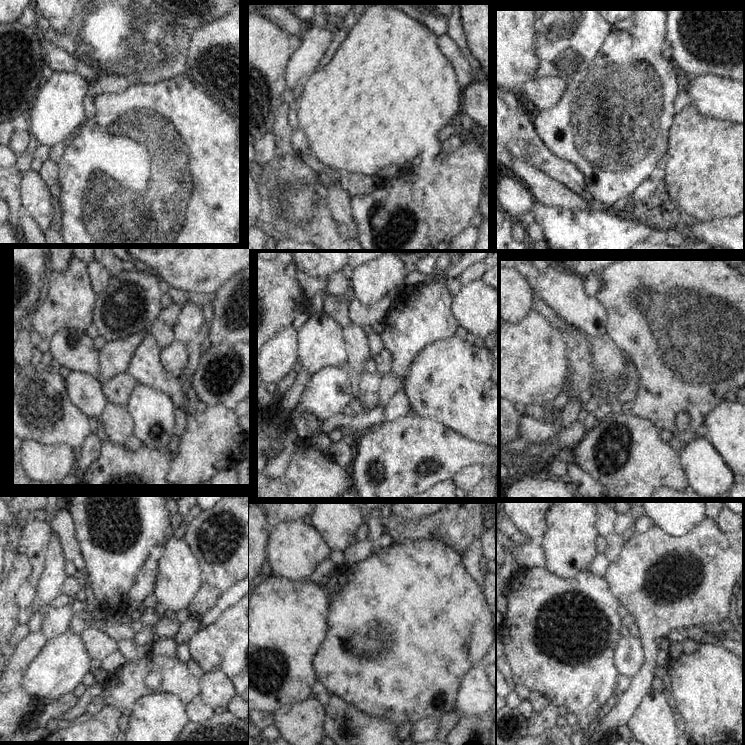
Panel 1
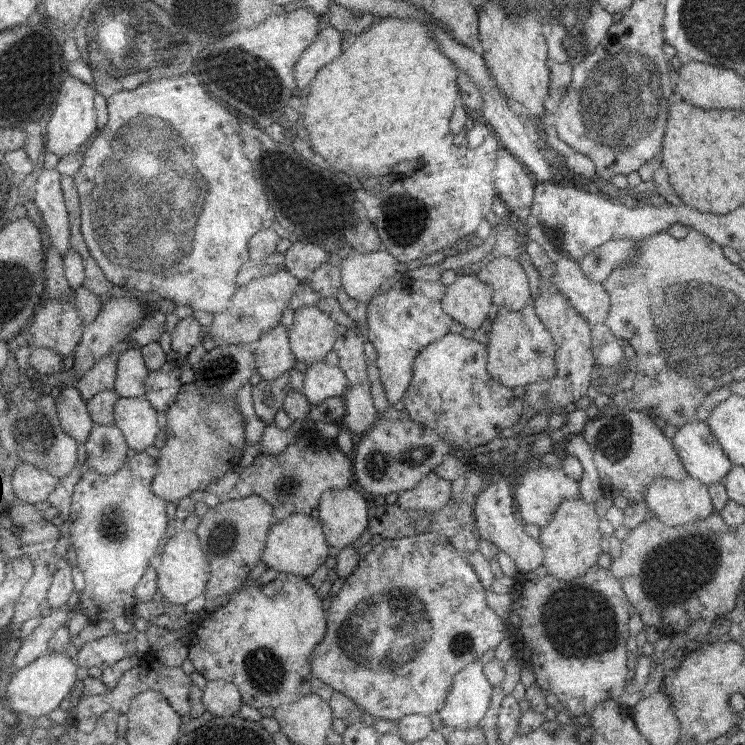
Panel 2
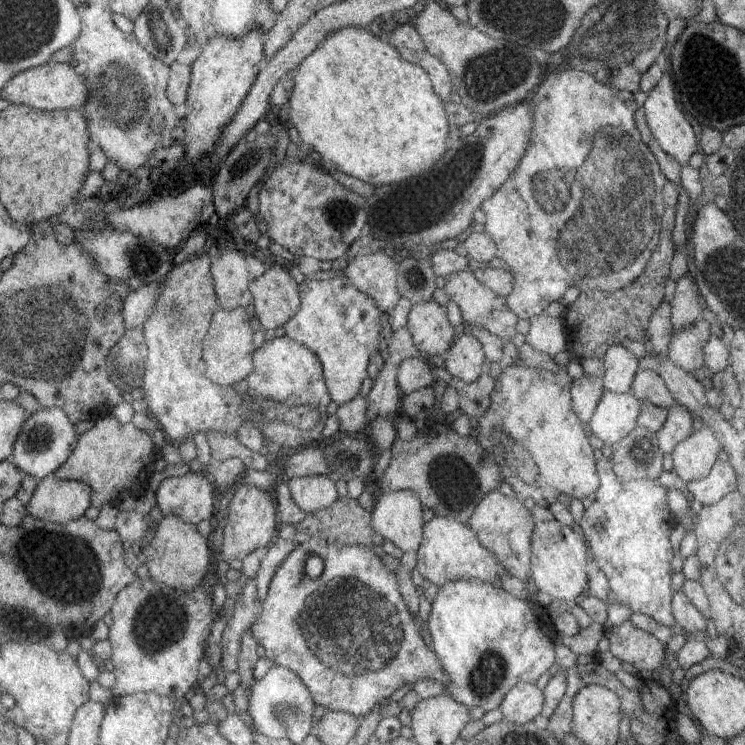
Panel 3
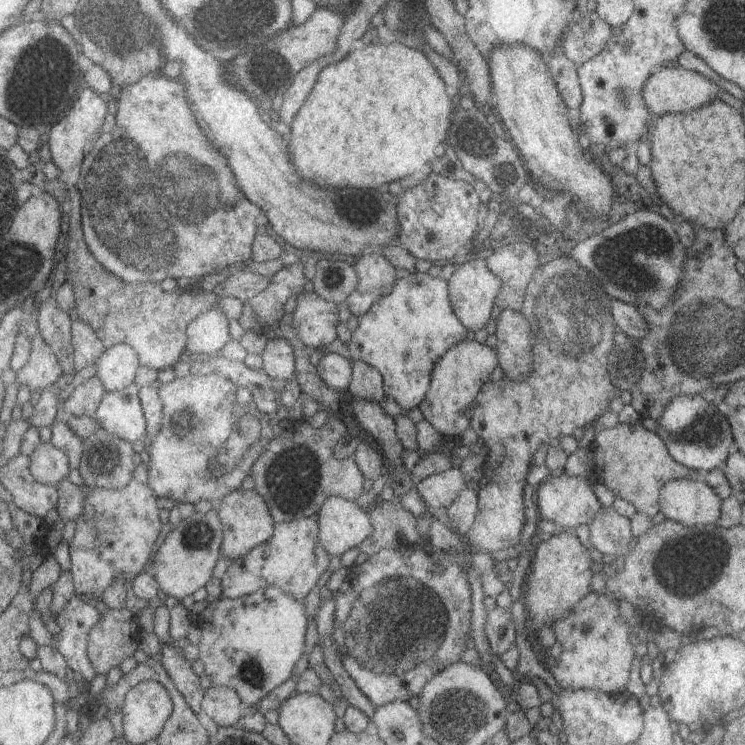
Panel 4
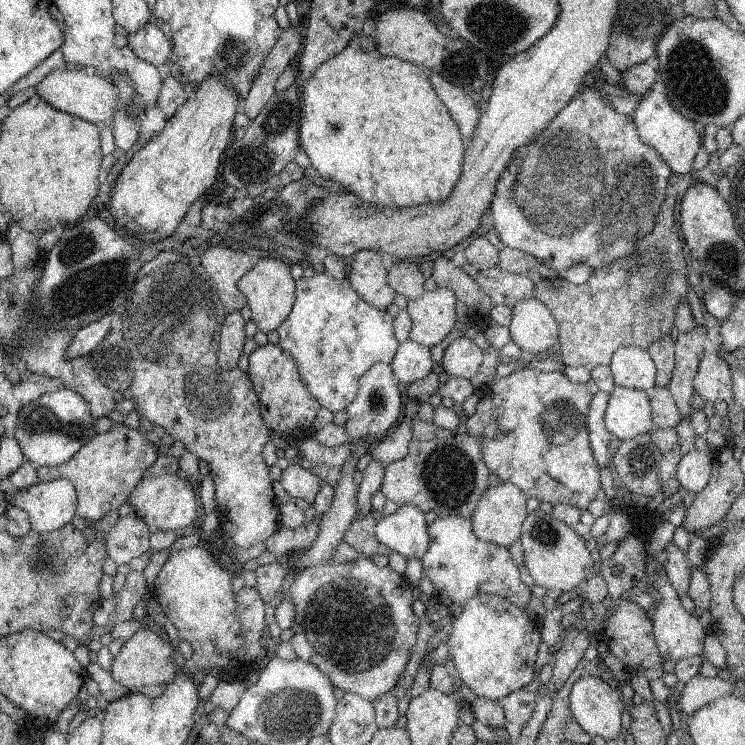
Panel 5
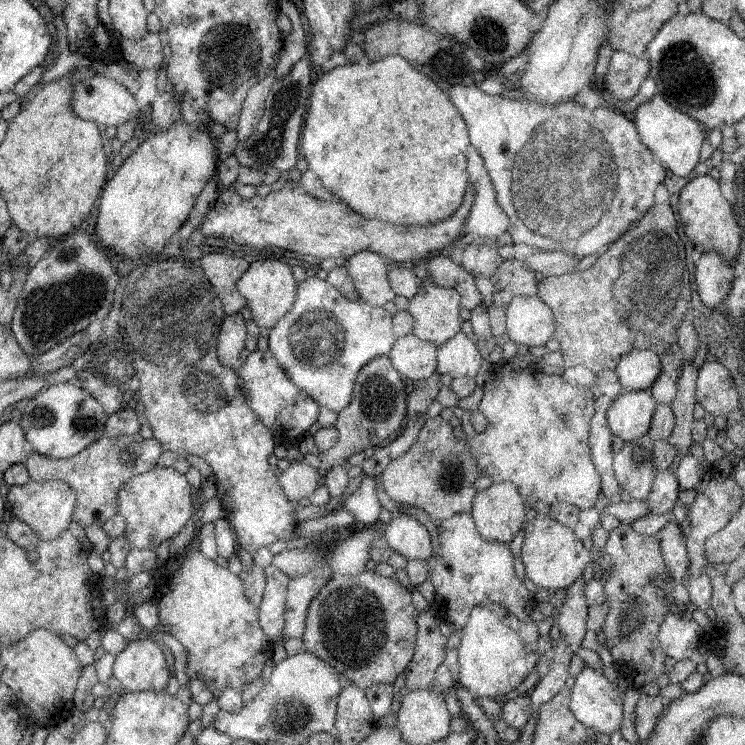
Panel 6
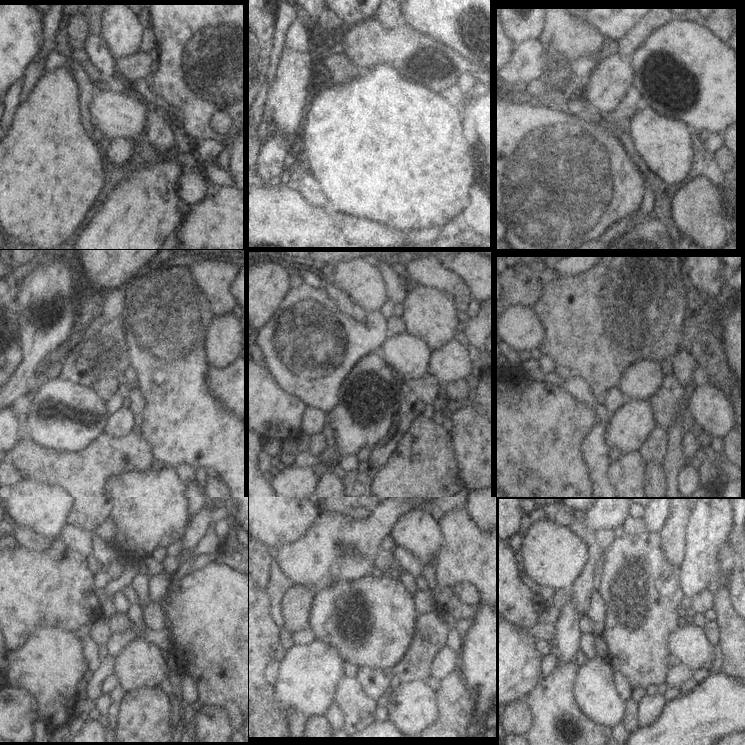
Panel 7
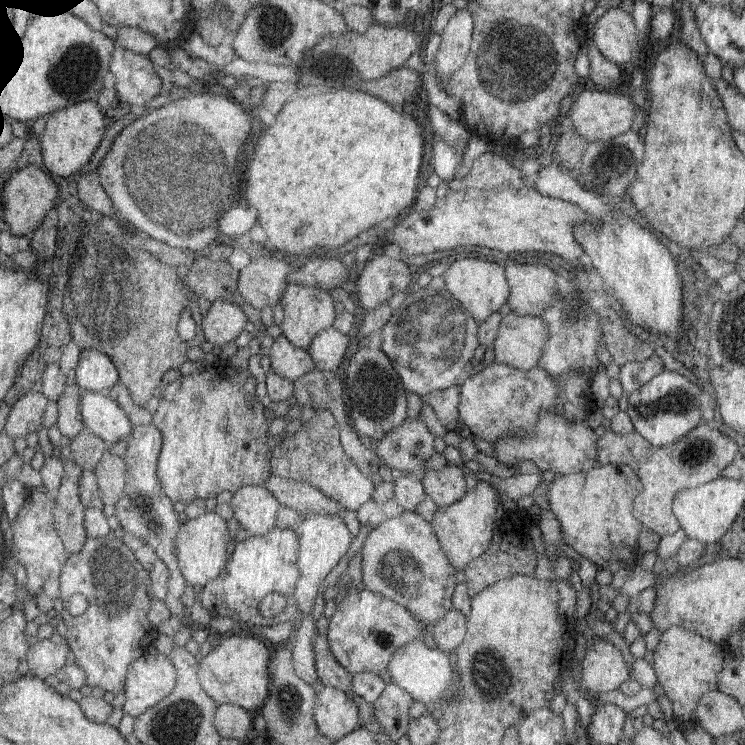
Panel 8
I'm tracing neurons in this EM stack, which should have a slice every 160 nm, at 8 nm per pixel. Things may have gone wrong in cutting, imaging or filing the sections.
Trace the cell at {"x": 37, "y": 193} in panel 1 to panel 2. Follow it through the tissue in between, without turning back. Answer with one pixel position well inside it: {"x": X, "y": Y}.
{"x": 47, "y": 198}

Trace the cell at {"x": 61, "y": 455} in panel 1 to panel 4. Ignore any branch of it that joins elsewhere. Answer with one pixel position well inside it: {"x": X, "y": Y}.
{"x": 33, "y": 498}

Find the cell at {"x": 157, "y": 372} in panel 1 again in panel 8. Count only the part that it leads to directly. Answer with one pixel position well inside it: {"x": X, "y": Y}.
{"x": 94, "y": 372}

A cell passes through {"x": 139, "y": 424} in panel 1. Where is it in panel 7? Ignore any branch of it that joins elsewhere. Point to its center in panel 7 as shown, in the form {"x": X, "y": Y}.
{"x": 634, "y": 422}

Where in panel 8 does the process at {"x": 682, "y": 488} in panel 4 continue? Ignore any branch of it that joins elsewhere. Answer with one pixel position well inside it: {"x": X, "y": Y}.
{"x": 705, "y": 513}

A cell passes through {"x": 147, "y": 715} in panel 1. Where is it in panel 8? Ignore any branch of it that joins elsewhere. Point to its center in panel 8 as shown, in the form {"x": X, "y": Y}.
{"x": 149, "y": 679}

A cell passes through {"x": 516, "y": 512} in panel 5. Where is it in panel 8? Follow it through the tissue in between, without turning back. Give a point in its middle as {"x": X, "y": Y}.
{"x": 257, "y": 511}

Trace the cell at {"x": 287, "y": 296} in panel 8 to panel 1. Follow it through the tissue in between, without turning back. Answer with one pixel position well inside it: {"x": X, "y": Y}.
{"x": 319, "y": 344}

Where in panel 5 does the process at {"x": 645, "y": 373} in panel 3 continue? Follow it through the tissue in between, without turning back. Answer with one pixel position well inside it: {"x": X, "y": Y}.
{"x": 667, "y": 414}

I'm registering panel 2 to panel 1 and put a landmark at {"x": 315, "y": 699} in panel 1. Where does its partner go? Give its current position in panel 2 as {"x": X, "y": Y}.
{"x": 317, "y": 692}

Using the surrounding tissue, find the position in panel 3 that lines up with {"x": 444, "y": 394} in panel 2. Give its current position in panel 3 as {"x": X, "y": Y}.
{"x": 300, "y": 394}

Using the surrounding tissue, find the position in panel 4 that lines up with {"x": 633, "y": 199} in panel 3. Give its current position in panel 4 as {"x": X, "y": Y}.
{"x": 111, "y": 199}

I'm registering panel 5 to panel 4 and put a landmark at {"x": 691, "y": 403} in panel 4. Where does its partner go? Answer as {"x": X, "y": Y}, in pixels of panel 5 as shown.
{"x": 53, "y": 403}

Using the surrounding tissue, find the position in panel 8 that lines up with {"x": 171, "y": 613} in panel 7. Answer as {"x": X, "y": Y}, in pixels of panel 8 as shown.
{"x": 572, "y": 617}

